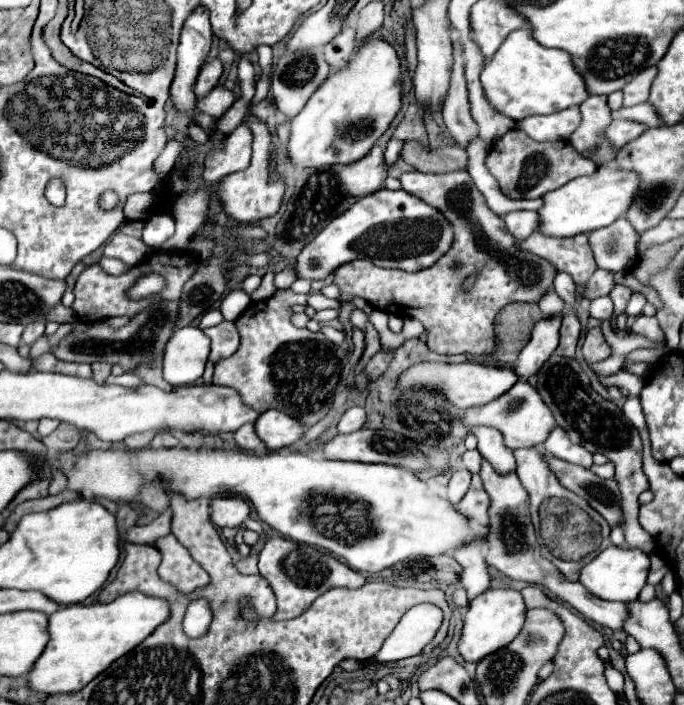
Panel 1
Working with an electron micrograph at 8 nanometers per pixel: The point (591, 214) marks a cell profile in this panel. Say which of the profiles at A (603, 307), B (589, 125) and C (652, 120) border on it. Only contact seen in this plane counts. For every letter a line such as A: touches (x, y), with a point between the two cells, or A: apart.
A: apart
B: touches (605, 165)
C: apart

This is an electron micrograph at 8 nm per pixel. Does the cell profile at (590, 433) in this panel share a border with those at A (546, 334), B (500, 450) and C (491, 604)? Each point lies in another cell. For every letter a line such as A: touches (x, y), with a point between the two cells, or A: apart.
A: touches (543, 364)
B: apart
C: apart

